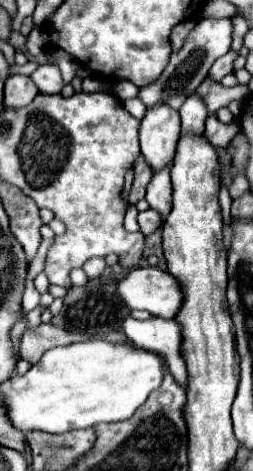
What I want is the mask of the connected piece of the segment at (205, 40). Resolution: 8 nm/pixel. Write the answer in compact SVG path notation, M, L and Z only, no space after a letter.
M211 17L201 19L201 23L197 23L193 27L193 31L189 33L189 37L185 39L181 51L171 55L171 61L165 67L165 71L161 73L161 77L153 85L139 91L139 99L147 107L153 107L155 103L161 101L161 103L171 105L173 109L179 109L183 105L183 101L189 97L189 93L195 91L197 85L207 77L207 71L213 65L213 61L229 51L231 33L233 33L231 19L211 19Z

